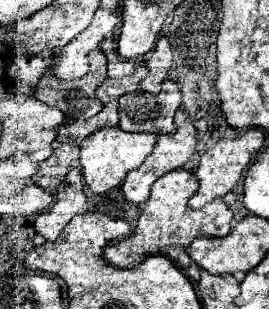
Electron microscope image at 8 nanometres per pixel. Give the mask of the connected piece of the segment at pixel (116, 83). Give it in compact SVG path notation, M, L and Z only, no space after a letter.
M138 66L136 72L134 72L132 76L128 76L128 78L122 78L122 80L112 80L112 78L108 78L108 80L102 84L102 88L98 88L98 98L100 98L104 104L108 104L108 102L112 102L112 100L118 100L122 94L134 92L136 86L138 86L138 82L140 82L146 74L148 74L148 68L146 68L146 66Z

